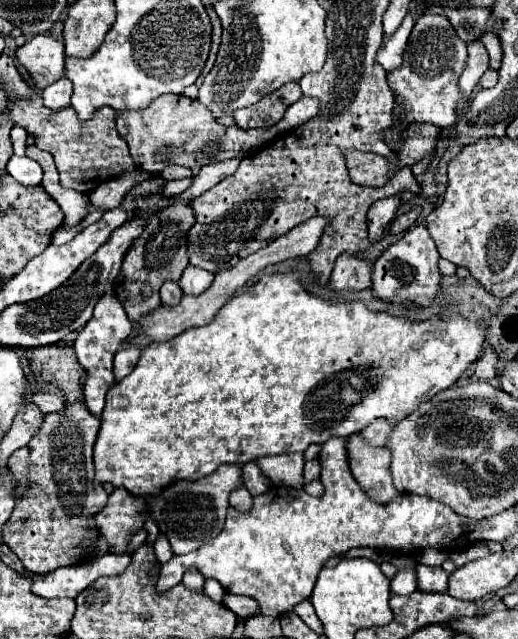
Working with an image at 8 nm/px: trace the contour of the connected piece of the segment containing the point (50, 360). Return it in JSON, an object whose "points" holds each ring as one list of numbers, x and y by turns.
{"points":[[49,345,41,349,35,347,35,349,17,349,17,351,29,357,31,369,41,381,57,385,63,391,67,403,83,401,79,379,83,377,85,371,77,363,73,347,61,349,57,345]]}

